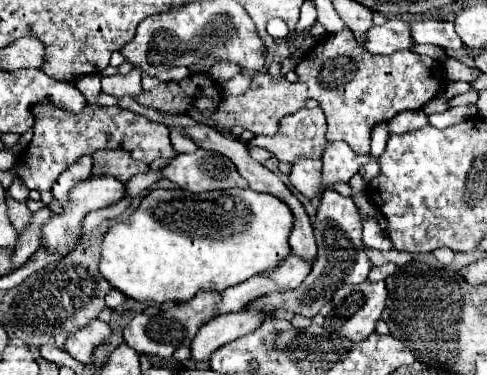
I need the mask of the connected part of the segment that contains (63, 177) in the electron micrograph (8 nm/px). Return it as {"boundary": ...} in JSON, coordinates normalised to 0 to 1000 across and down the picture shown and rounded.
{"boundary":[[[168,416],[131,464],[123,464],[123,475],[107,496],[107,517],[123,539],[123,549],[136,555],[136,544],[140,544],[140,507],[152,501],[152,491],[160,491],[160,485],[181,480],[185,475],[185,453],[189,453],[189,421],[185,416]]]}

